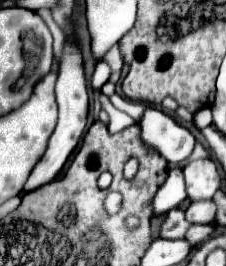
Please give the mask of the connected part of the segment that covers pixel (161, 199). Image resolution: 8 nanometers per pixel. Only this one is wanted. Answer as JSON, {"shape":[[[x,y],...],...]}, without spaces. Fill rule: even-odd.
{"shape":[[[169,168],[169,176],[165,184],[155,194],[153,210],[155,214],[167,214],[169,210],[177,208],[185,198],[187,198],[187,192],[185,192],[185,180],[183,180],[181,168]]]}

